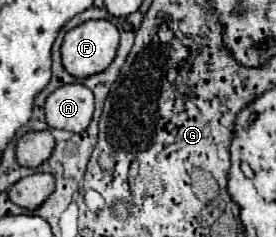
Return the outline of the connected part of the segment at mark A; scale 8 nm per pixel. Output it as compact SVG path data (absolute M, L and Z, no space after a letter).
M67 84L57 88L45 100L45 118L49 128L83 132L93 118L93 92L83 84Z

